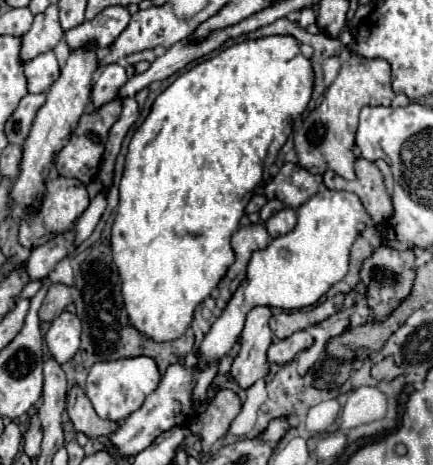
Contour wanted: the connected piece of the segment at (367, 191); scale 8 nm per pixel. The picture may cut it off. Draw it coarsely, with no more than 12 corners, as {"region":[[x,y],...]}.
{"region":[[357,158],[357,180],[325,172],[331,190],[347,190],[361,198],[375,222],[393,214],[391,196],[381,170]]}

